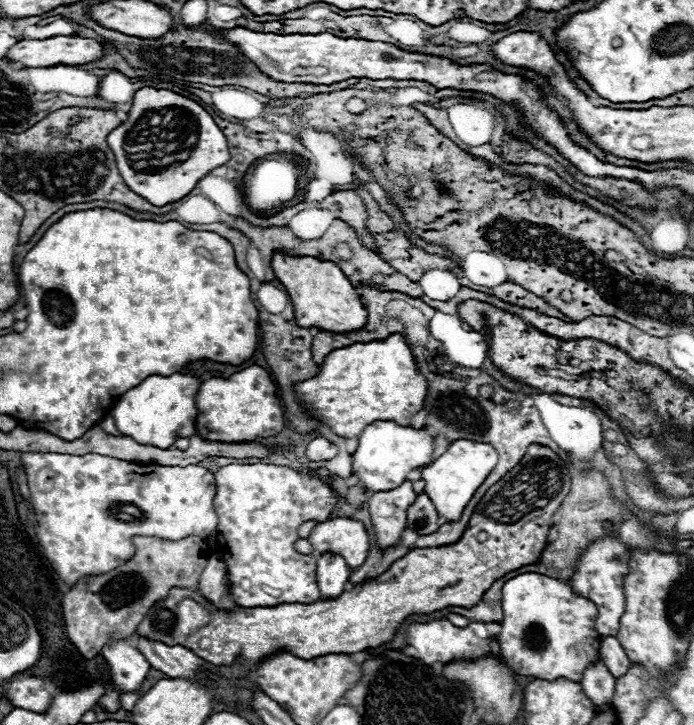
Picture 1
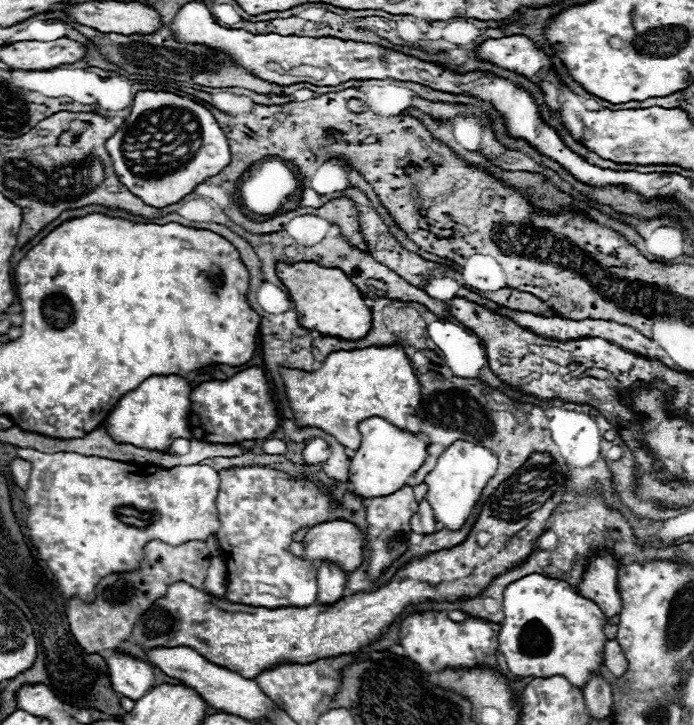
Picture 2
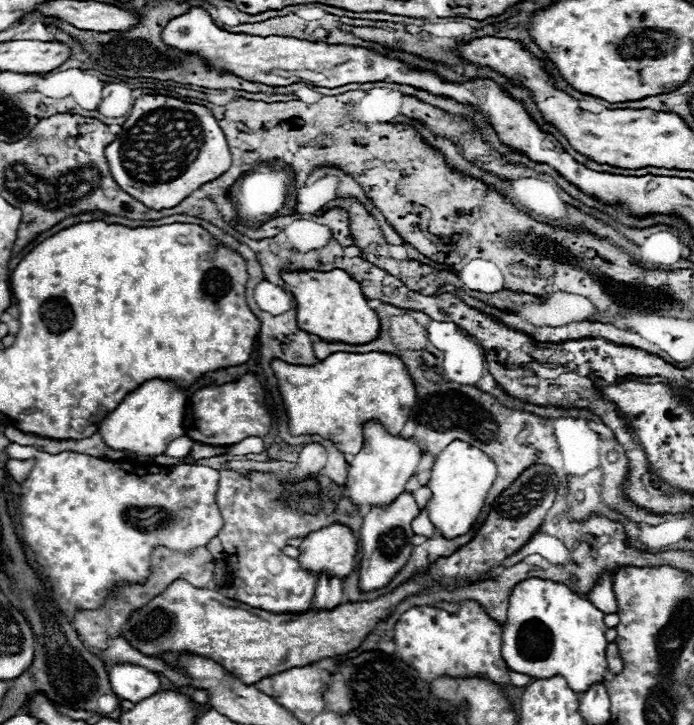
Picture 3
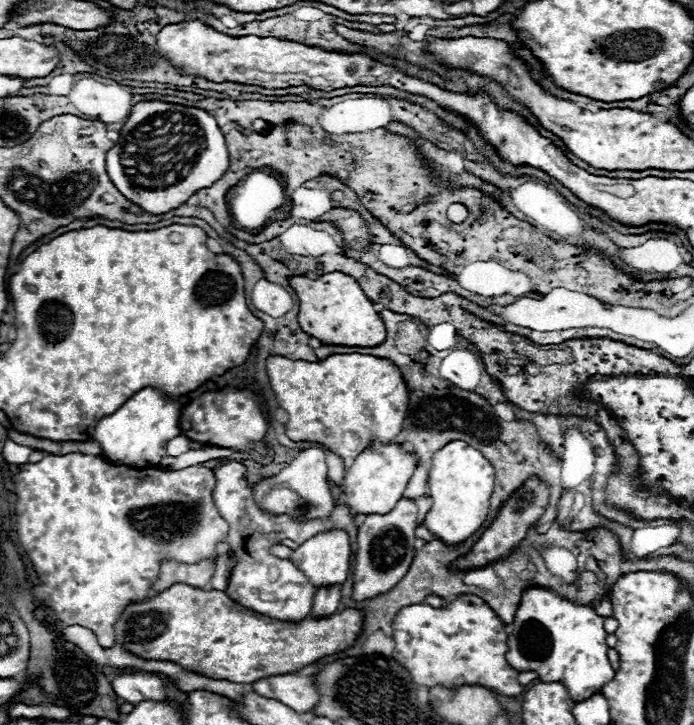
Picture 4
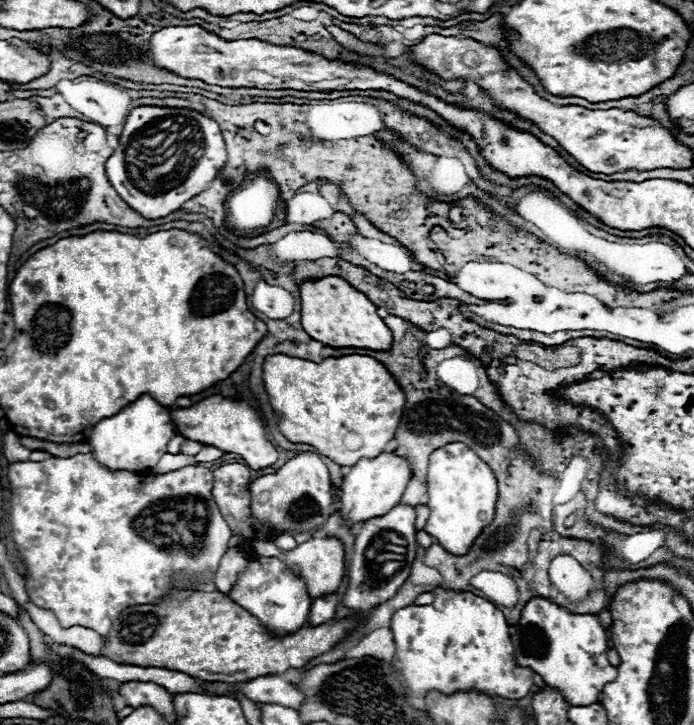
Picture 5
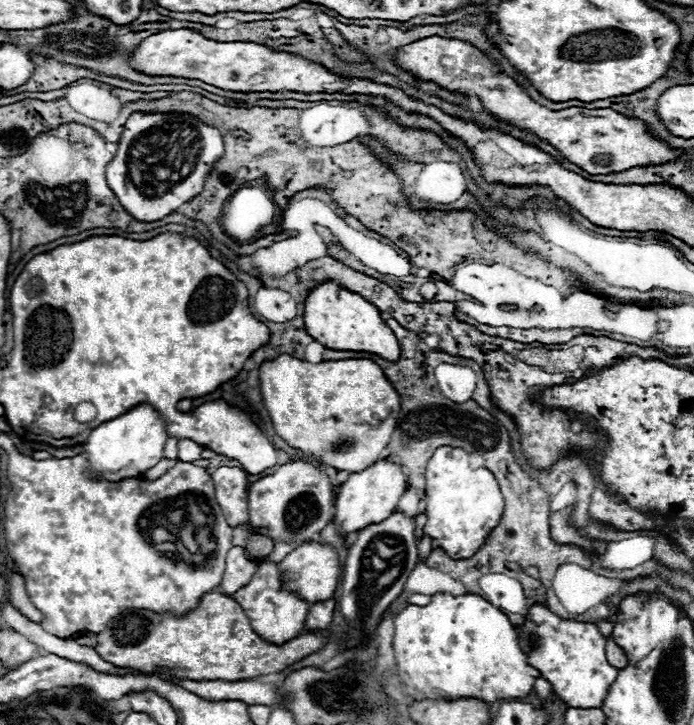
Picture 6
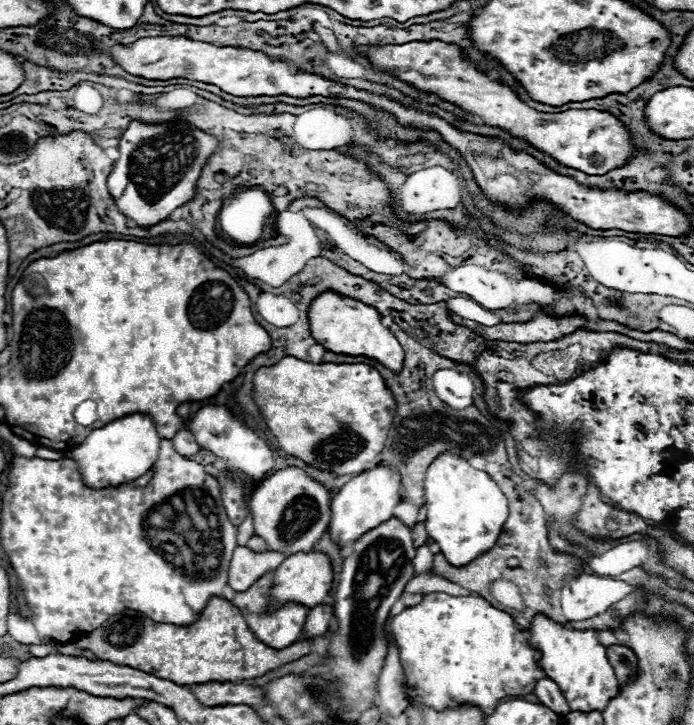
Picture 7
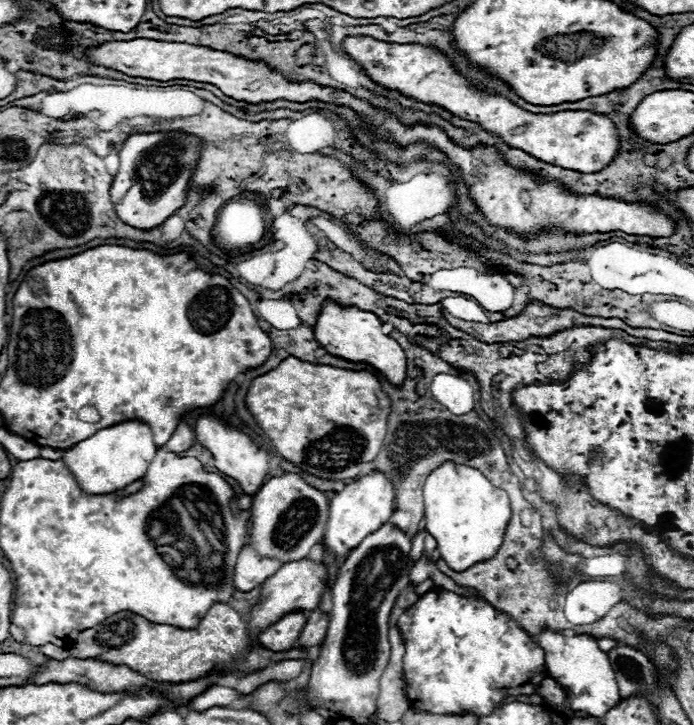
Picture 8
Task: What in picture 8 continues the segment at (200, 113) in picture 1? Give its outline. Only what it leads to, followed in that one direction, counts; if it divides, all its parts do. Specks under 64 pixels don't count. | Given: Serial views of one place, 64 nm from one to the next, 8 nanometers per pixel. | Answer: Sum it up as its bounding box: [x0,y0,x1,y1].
[110,134,200,230]

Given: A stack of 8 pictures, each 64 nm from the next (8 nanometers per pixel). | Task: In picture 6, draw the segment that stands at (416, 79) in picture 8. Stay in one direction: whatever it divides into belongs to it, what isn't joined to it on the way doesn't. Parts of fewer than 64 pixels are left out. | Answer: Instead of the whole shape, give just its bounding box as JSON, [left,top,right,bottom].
[394,36,678,174]

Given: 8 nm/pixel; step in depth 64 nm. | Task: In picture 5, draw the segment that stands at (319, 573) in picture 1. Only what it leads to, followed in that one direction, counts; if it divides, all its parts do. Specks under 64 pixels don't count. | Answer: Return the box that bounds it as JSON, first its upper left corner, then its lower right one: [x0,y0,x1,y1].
[308,594,340,626]

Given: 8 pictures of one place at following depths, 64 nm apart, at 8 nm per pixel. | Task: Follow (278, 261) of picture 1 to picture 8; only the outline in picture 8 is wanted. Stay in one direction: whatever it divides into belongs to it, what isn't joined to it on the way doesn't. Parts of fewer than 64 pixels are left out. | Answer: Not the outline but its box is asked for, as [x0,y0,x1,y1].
[314,302,406,386]

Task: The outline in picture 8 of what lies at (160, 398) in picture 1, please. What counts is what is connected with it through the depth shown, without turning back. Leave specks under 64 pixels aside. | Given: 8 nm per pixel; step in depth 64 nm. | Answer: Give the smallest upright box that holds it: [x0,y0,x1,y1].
[62,420,156,494]

